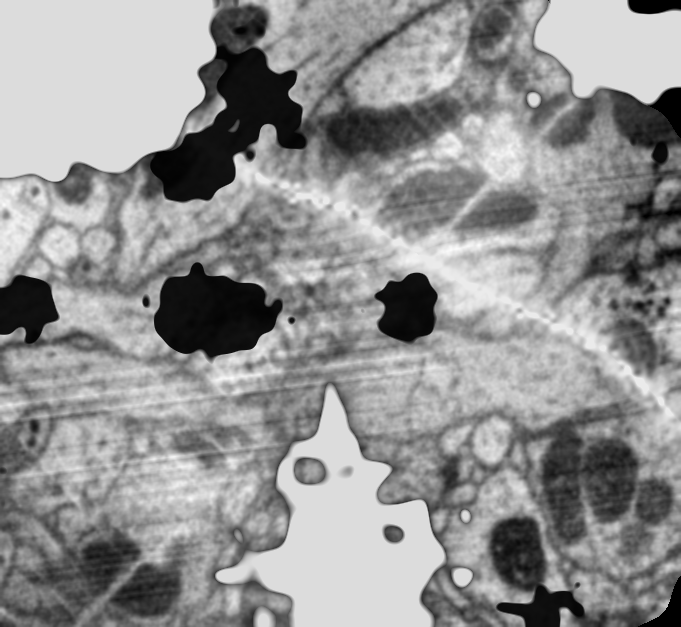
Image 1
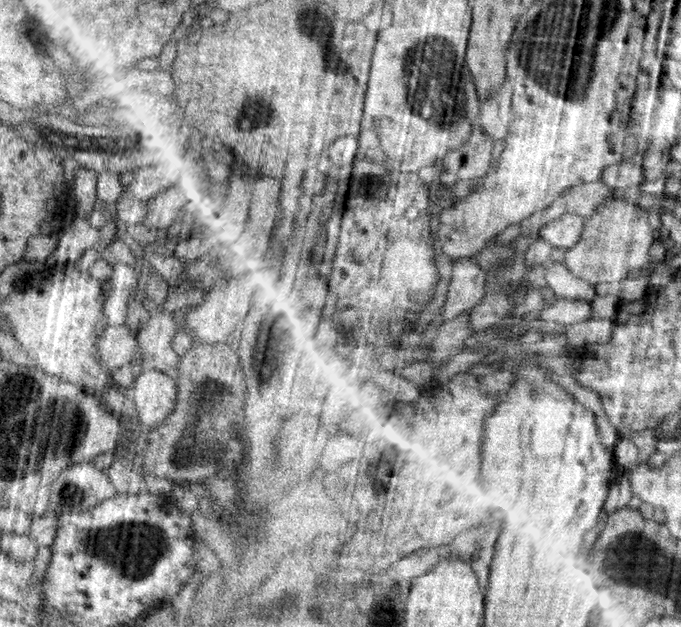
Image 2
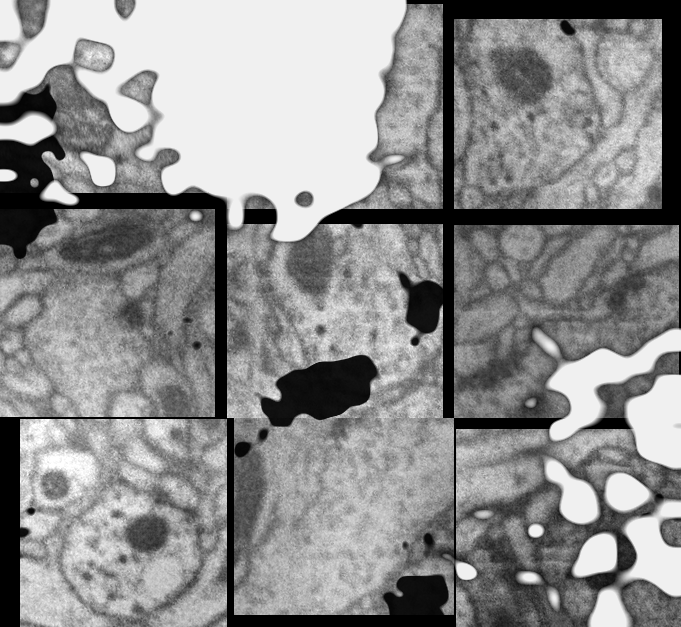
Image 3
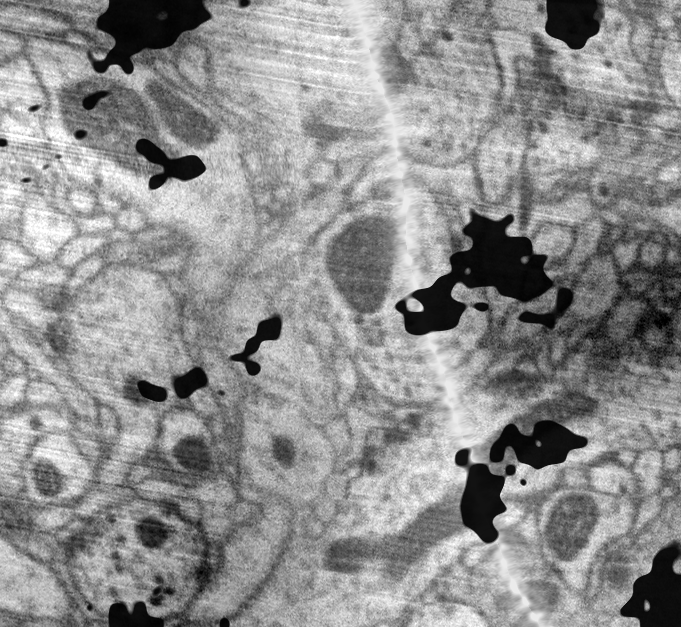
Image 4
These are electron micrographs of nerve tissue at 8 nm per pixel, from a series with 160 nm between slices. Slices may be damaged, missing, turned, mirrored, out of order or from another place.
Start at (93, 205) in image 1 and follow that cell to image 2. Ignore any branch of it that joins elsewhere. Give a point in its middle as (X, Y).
(616, 239)

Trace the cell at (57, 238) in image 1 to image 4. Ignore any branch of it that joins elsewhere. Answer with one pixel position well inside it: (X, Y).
(553, 244)

